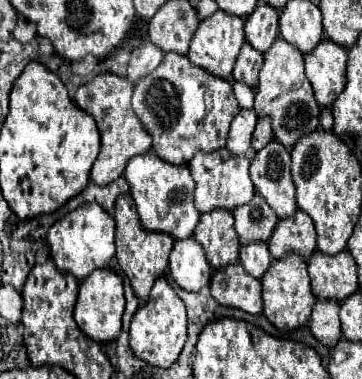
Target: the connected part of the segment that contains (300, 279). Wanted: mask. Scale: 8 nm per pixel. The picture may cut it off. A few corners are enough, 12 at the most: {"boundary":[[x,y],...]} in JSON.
{"boundary":[[274,260],[262,278],[264,316],[294,330],[316,296],[306,260]]}

